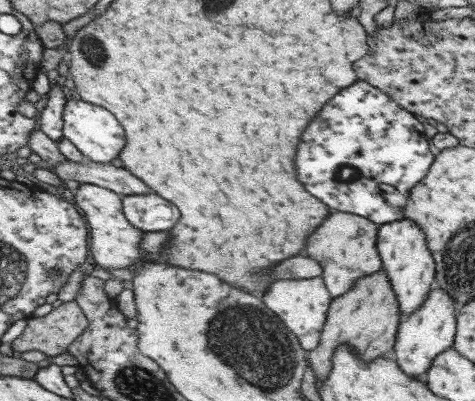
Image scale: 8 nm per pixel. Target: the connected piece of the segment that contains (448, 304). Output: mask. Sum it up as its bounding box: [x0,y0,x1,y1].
[391,286,457,379]

